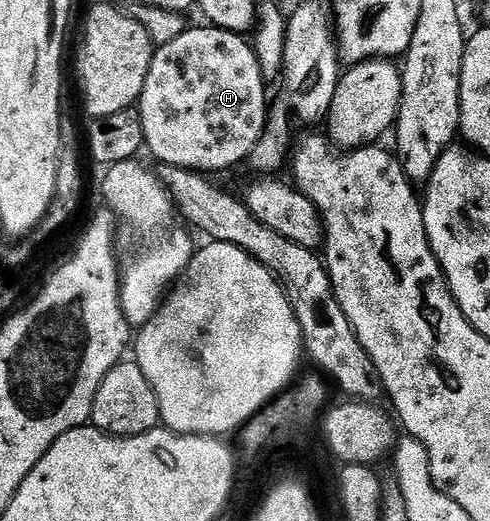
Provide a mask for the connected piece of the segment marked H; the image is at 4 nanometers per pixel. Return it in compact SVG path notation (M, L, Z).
M210 24L202 25L196 30L184 28L177 40L169 40L169 44L156 49L149 64L149 76L145 76L145 88L139 97L137 109L141 116L143 141L146 149L151 149L156 163L212 172L227 170L238 162L246 163L250 159L257 140L261 140L267 126L268 83L263 77L254 45L244 35L218 30Z

